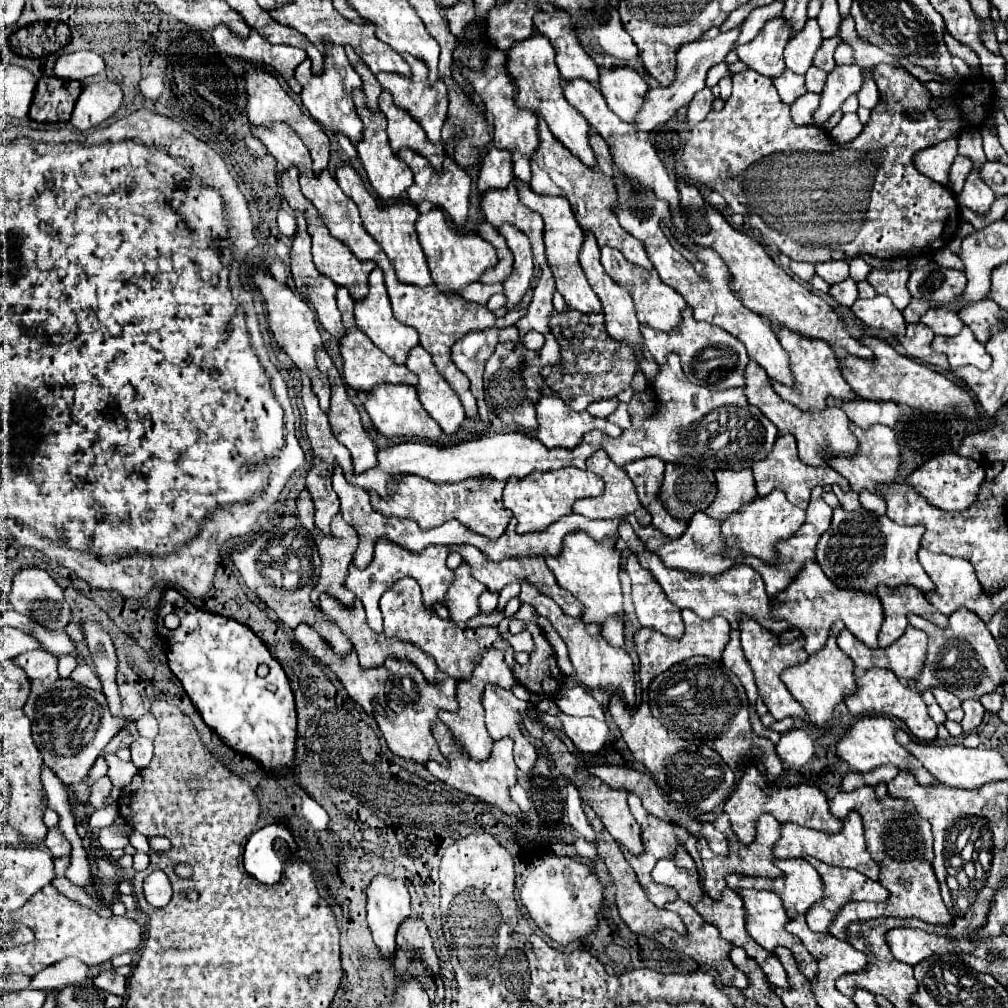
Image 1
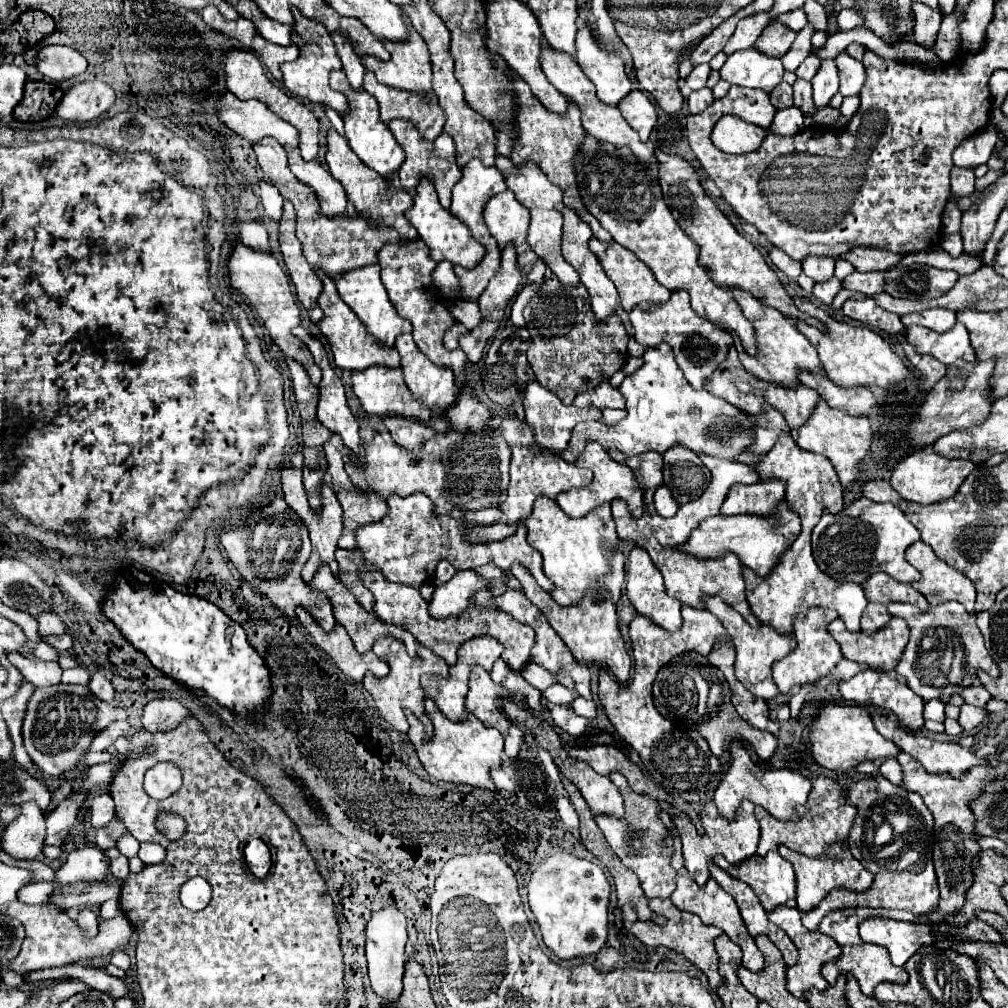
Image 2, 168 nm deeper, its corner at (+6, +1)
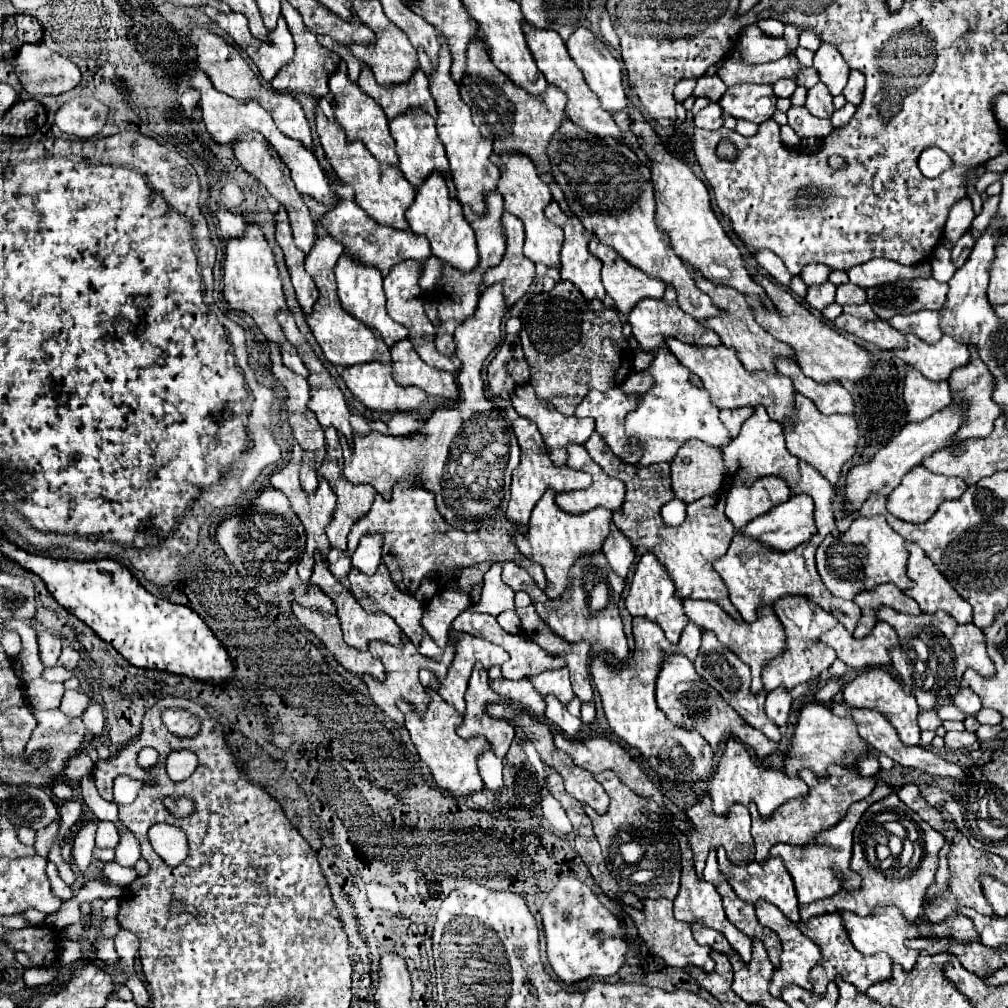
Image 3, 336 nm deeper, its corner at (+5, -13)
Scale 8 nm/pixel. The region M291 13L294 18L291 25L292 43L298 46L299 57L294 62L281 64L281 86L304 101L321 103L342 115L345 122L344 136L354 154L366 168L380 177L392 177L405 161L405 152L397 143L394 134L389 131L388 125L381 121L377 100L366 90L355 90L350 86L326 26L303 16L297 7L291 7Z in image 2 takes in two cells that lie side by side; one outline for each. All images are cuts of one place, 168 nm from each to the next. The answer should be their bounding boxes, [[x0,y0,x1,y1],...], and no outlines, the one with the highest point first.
[[281,7,348,115],[329,69,405,177]]

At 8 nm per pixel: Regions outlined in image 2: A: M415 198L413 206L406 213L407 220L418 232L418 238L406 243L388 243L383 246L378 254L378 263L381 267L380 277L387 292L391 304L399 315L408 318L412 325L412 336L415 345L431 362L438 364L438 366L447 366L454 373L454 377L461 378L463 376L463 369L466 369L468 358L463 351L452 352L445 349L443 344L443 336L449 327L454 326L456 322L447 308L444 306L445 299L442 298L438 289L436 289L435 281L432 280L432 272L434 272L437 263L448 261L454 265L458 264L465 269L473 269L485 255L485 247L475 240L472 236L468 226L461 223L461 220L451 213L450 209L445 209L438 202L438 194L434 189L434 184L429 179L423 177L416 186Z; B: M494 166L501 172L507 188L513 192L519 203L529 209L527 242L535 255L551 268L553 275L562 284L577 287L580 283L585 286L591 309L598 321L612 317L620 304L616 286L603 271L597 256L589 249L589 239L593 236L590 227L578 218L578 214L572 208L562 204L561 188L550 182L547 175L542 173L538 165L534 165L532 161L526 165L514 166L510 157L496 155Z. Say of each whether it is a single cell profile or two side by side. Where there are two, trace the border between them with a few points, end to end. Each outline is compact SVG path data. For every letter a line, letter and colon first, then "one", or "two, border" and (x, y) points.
A: two, border (418, 238), (428, 248), (429, 255), (437, 262)
B: two, border (561, 203), (555, 207), (563, 219), (560, 251), (562, 257), (576, 272), (580, 282)

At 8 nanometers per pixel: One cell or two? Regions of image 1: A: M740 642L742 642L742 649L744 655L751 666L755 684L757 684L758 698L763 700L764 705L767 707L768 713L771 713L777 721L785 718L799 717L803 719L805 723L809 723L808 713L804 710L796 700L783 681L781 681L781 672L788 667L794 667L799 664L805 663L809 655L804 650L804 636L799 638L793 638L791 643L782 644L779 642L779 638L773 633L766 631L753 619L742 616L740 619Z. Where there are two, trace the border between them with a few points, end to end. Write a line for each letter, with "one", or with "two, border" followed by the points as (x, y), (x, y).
A: one

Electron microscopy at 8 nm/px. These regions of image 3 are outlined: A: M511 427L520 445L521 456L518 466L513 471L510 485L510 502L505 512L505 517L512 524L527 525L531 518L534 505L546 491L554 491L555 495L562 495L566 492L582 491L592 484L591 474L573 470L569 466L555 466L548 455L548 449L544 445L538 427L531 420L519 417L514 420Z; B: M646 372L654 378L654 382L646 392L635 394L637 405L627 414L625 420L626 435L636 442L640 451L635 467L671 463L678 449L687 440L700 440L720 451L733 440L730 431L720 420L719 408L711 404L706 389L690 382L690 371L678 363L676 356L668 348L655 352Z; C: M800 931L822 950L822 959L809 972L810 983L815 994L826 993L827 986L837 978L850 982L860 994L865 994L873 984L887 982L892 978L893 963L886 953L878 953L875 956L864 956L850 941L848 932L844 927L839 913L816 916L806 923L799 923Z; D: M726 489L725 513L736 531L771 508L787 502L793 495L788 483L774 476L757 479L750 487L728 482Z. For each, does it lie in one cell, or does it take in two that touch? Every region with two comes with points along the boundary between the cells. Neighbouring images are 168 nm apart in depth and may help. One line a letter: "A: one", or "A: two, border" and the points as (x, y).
A: one
B: one
C: one
D: one

